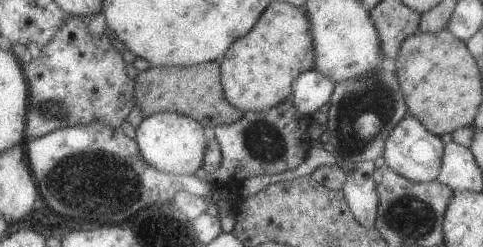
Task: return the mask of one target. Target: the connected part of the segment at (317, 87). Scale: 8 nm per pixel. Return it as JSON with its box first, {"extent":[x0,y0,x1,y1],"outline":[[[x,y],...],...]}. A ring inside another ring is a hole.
{"extent":[290,68,335,114],"outline":[[[316,68],[302,72],[292,84],[290,99],[300,114],[312,114],[330,101],[335,83]]]}

